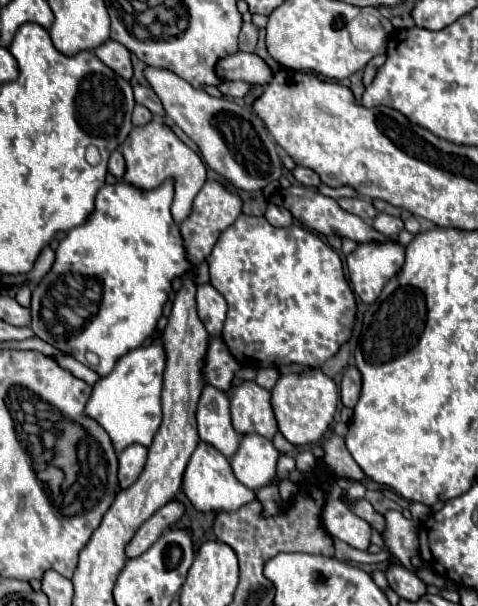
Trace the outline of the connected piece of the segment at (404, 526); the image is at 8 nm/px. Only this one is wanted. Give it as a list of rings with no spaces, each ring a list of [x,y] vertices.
[[[388,510],[382,516],[384,516],[382,540],[388,552],[404,566],[410,566],[412,556],[418,554],[418,524],[414,520],[404,518],[402,512],[398,510]]]

